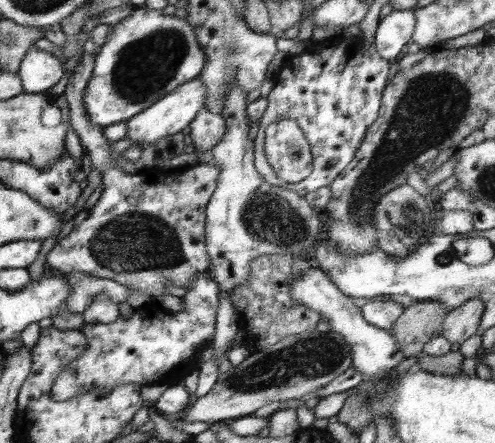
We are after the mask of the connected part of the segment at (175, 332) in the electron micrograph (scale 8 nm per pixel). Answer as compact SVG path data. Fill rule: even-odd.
M207 270L196 273L187 288L189 290L181 297L184 308L179 312L167 311L155 301L140 300L128 319L120 315L113 323L85 322L81 330L88 341L87 349L57 376L52 399L59 402L73 399L73 395L93 387L113 389L131 383L141 388L183 381L199 367L200 354L214 336L220 290Z

